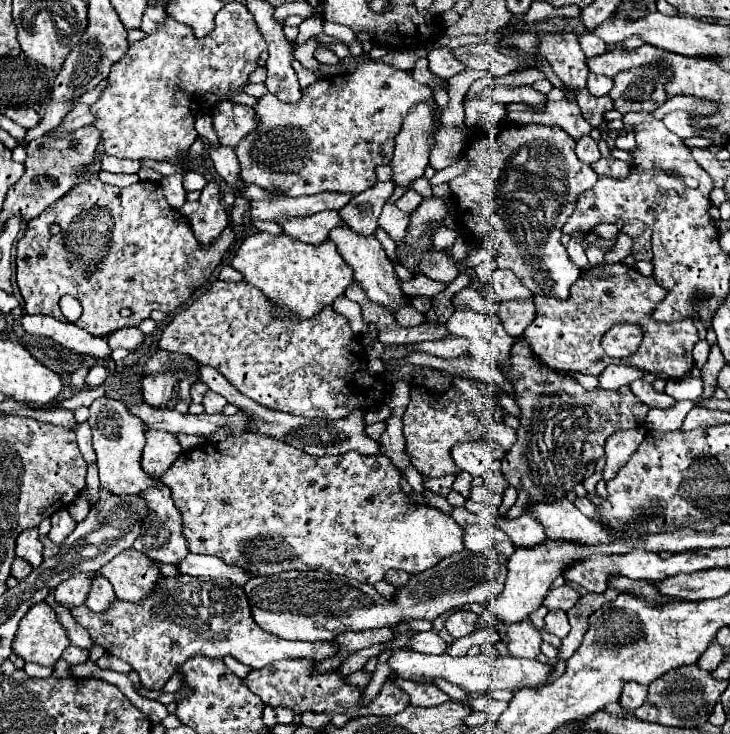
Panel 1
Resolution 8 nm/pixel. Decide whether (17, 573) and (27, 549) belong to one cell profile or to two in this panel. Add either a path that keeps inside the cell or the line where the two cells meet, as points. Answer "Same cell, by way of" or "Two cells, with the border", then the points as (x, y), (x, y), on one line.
Two cells, with the border (16, 557), (26, 560), (29, 564), (31, 564), (31, 566), (34, 569)

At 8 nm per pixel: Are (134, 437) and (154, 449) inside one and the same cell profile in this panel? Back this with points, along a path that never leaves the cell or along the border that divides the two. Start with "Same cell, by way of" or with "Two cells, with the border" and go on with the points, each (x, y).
Two cells, with the border (147, 430), (146, 444), (144, 445), (142, 456), (140, 457), (141, 468), (150, 477), (154, 477), (160, 480)

